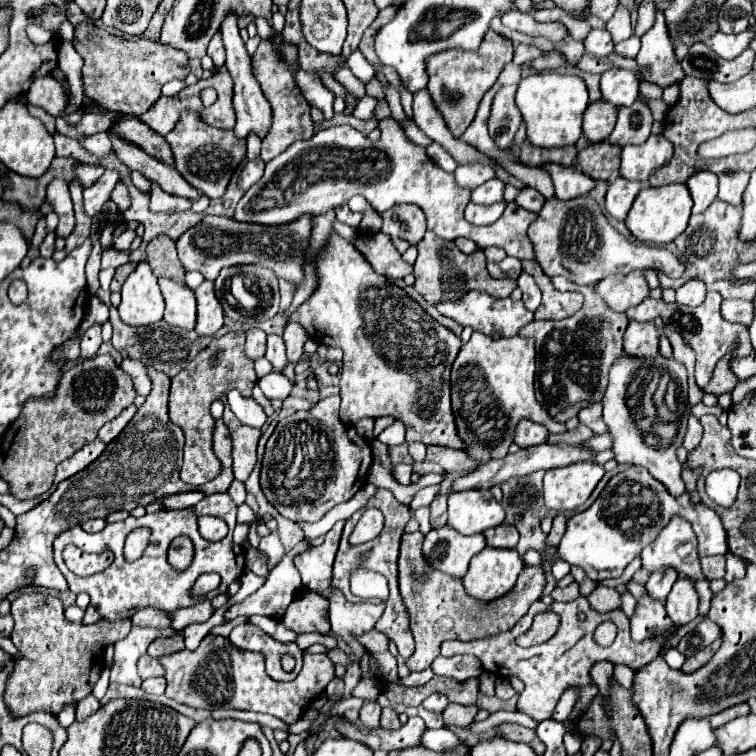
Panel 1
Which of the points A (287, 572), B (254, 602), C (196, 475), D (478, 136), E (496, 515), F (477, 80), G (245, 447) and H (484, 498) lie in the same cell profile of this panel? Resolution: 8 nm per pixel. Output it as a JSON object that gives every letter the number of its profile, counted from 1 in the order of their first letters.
{"A":1,"B":1,"C":2,"D":3,"E":4,"F":5,"G":6,"H":4}

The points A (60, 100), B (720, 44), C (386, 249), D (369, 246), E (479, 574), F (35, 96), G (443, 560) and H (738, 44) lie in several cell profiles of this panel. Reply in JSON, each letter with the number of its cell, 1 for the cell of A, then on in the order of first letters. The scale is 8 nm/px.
{"A":1,"B":2,"C":3,"D":3,"E":4,"F":1,"G":5,"H":2}

